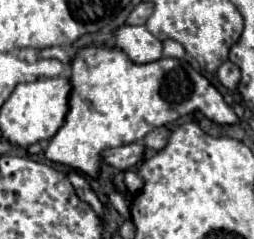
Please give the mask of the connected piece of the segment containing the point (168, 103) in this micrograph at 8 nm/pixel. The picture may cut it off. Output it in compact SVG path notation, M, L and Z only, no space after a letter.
M85 46L79 48L77 56L71 60L71 96L69 96L69 112L65 116L59 132L49 140L45 156L51 162L69 166L73 170L81 170L87 176L99 174L101 150L117 148L129 142L141 140L151 128L159 128L179 120L181 116L191 114L191 110L201 110L209 120L217 124L237 124L237 114L225 104L221 92L199 72L193 64L177 58L159 58L149 64L137 64L129 60L129 56L113 46Z

